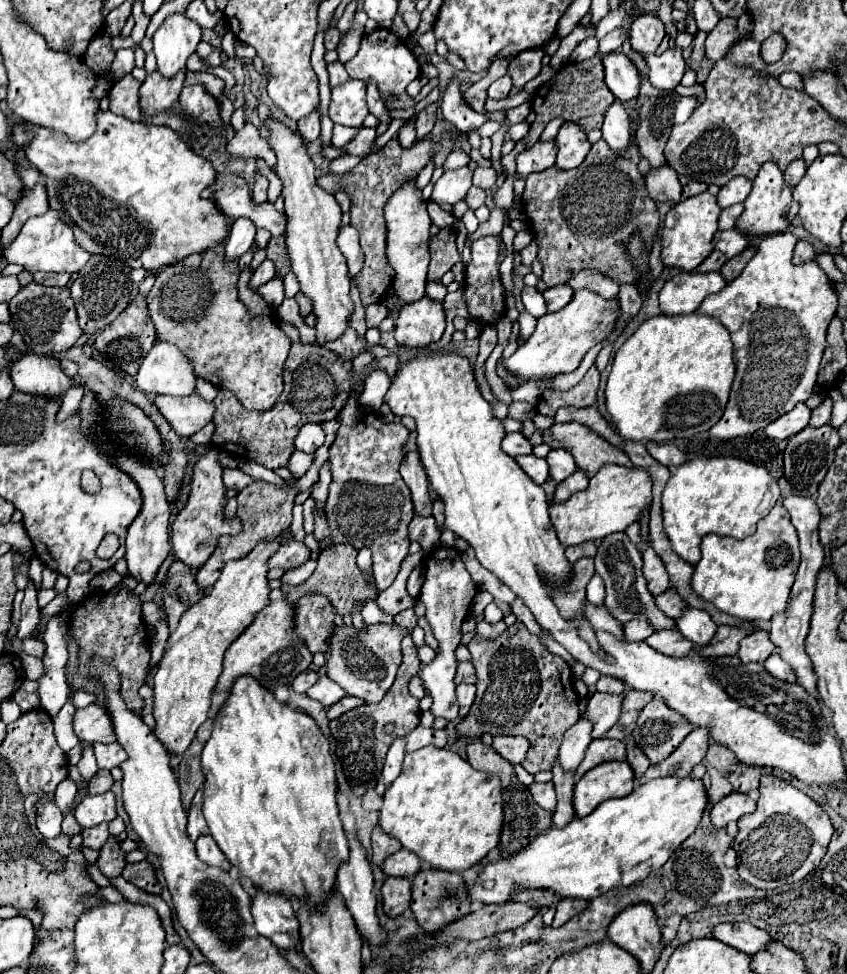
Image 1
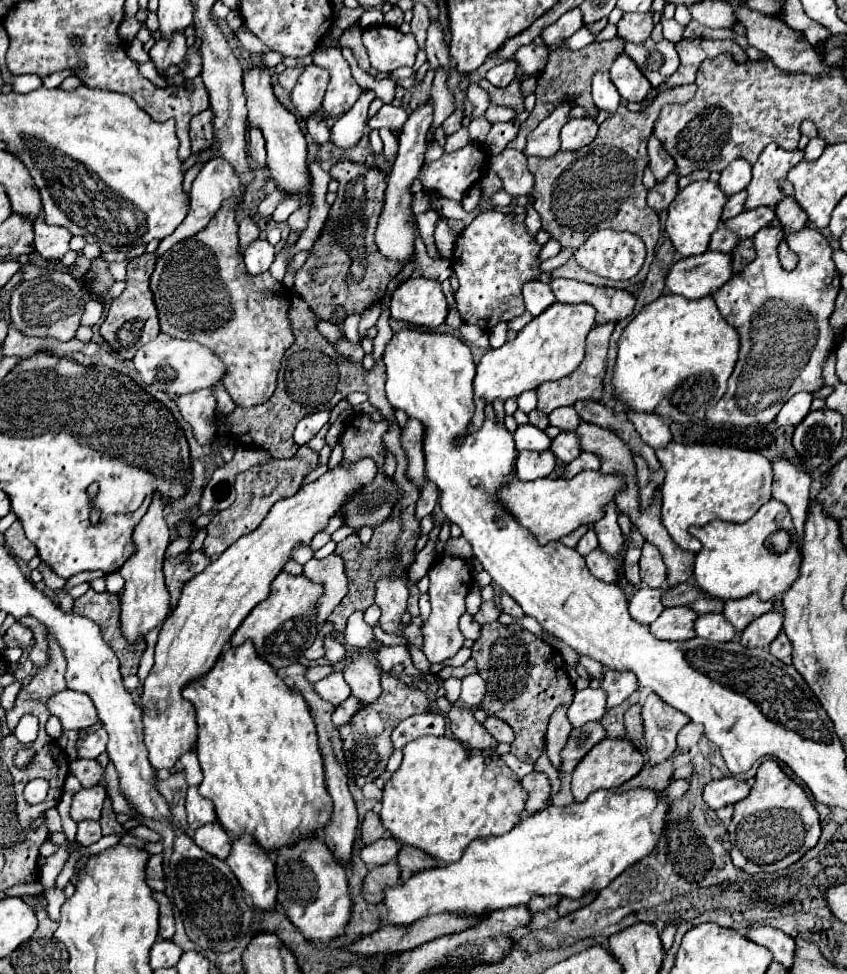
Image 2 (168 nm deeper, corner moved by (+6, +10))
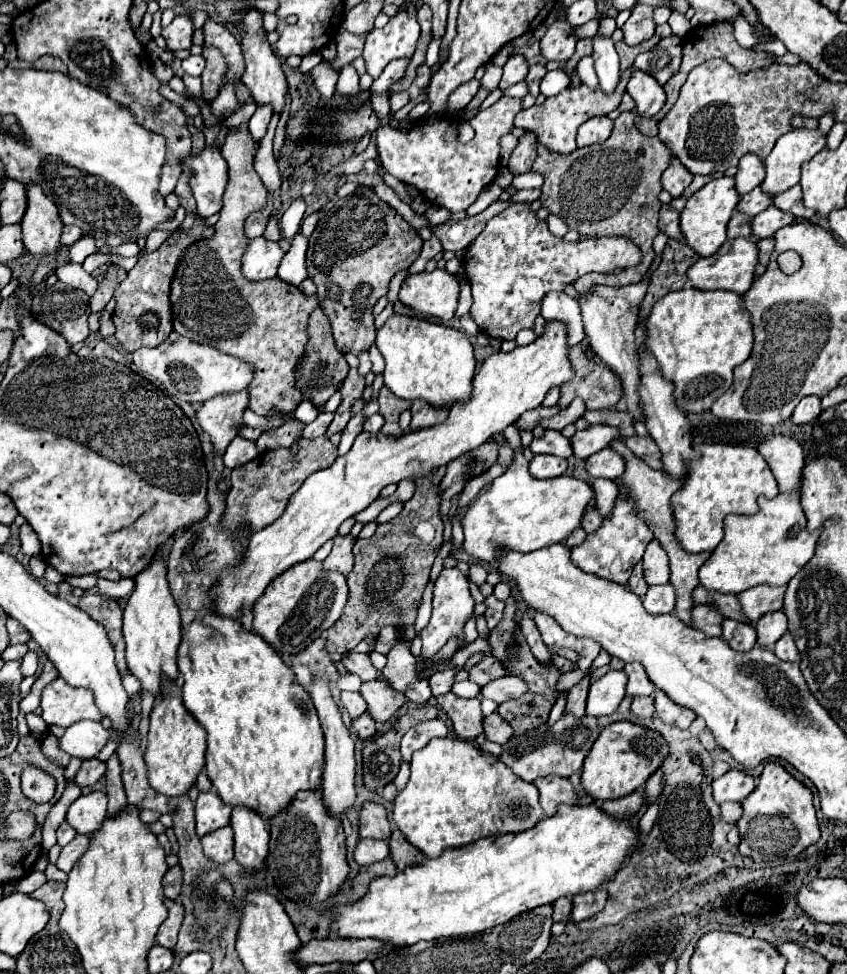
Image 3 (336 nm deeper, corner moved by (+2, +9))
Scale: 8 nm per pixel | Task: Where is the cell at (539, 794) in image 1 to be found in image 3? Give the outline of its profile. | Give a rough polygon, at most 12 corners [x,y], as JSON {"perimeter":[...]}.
{"perimeter":[[557,775],[535,779],[547,817],[559,803],[577,805],[569,779]]}

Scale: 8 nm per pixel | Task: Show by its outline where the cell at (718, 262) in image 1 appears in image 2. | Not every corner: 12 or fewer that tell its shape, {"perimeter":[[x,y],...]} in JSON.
{"perimeter":[[725,226],[711,236],[711,250],[731,252],[737,246],[733,230]]}

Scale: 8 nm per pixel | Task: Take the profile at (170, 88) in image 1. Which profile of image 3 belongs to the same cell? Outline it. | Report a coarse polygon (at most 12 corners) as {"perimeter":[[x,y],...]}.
{"perimeter":[[177,15],[163,37],[169,51],[189,49],[193,25]]}

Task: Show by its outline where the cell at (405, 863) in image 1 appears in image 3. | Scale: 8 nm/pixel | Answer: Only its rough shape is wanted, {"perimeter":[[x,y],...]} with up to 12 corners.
{"perimeter":[[359,839],[355,861],[363,867],[387,859],[387,841]]}

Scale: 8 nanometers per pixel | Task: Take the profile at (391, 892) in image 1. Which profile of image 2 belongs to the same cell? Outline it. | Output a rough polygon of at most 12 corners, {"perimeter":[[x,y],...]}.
{"perimeter":[[397,862],[367,872],[361,896],[379,904],[383,890],[399,882]]}

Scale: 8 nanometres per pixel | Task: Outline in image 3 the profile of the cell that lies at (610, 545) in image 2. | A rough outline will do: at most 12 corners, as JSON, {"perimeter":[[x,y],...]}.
{"perimeter":[[593,479],[595,509],[611,519],[617,489],[611,479]]}

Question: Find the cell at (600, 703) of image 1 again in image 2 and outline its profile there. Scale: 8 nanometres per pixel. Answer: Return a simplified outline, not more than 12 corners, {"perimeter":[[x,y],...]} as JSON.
{"perimeter":[[607,670],[601,688],[607,710],[627,700],[639,684],[635,674]]}

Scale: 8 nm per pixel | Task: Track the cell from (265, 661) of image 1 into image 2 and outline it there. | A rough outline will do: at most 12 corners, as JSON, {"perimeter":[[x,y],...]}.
{"perimeter":[[281,572],[231,644],[275,670],[303,660],[323,584]]}

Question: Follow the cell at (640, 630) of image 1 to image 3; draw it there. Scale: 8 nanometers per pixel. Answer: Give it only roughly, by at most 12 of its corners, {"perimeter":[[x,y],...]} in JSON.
{"perimeter":[[669,583],[649,587],[643,607],[649,615],[671,613],[675,589]]}

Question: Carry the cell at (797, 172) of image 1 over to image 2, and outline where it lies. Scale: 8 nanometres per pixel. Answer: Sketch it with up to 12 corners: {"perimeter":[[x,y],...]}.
{"perimeter":[[811,138],[805,160],[817,160],[823,150],[823,138]]}

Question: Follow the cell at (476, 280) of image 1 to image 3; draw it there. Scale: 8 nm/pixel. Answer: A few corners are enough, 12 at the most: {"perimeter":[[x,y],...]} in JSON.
{"perimeter":[[527,203],[465,249],[471,317],[495,339],[531,329],[547,291],[635,269],[623,235],[563,243]]}

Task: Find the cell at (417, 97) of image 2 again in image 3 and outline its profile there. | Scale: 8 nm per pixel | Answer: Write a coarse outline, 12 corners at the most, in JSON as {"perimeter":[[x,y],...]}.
{"perimeter":[[423,63],[409,87],[411,101],[429,87],[431,67]]}

